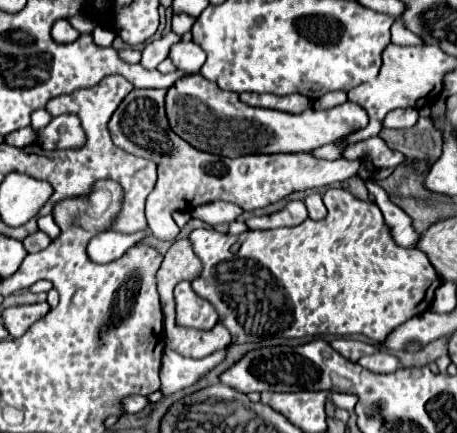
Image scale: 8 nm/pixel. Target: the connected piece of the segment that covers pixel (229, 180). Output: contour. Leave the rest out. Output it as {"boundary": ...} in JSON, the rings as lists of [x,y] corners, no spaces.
{"boundary":[[[133,90],[119,104],[109,122],[109,132],[115,146],[129,154],[149,158],[157,164],[157,184],[147,196],[145,216],[149,230],[159,240],[175,240],[179,228],[171,220],[175,210],[191,212],[201,204],[215,200],[233,202],[243,210],[265,208],[291,192],[329,186],[333,182],[343,182],[357,174],[359,160],[317,160],[307,152],[301,154],[249,154],[241,158],[223,158],[215,154],[201,152],[181,140],[167,122],[163,108],[163,90]]]}

